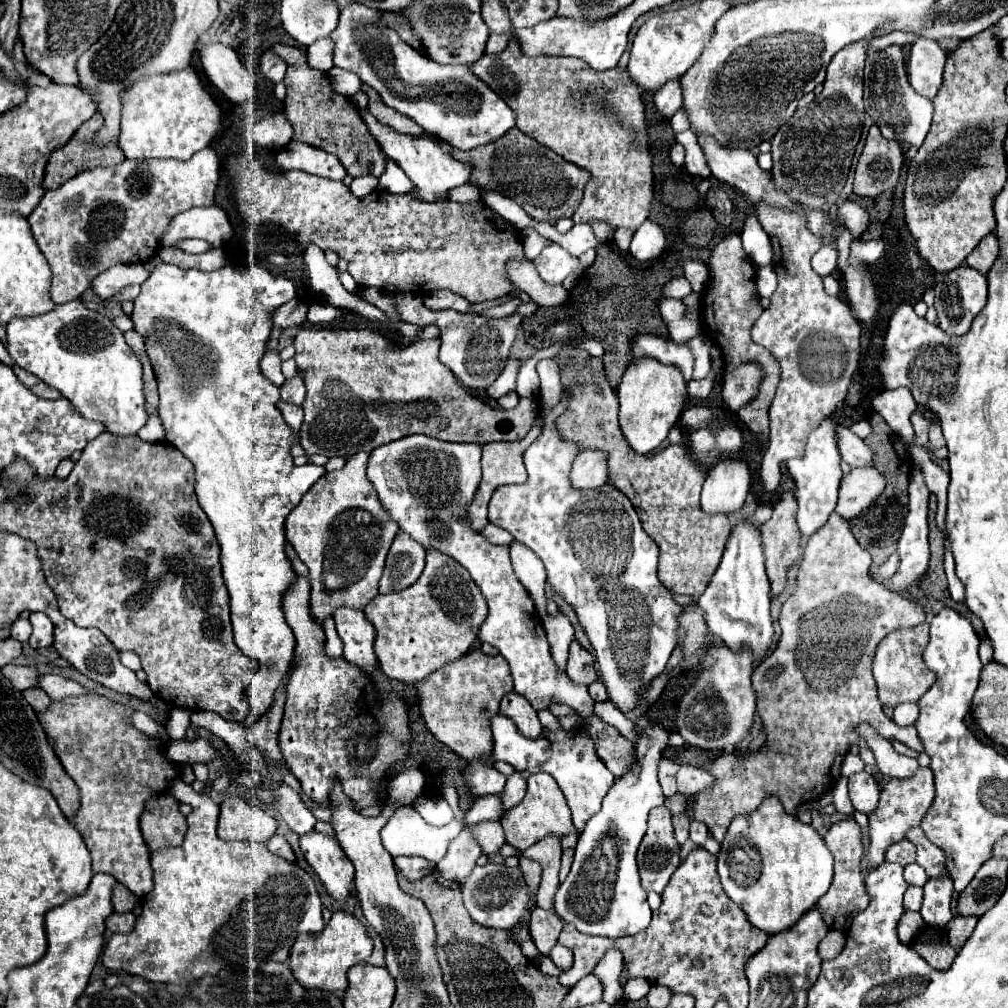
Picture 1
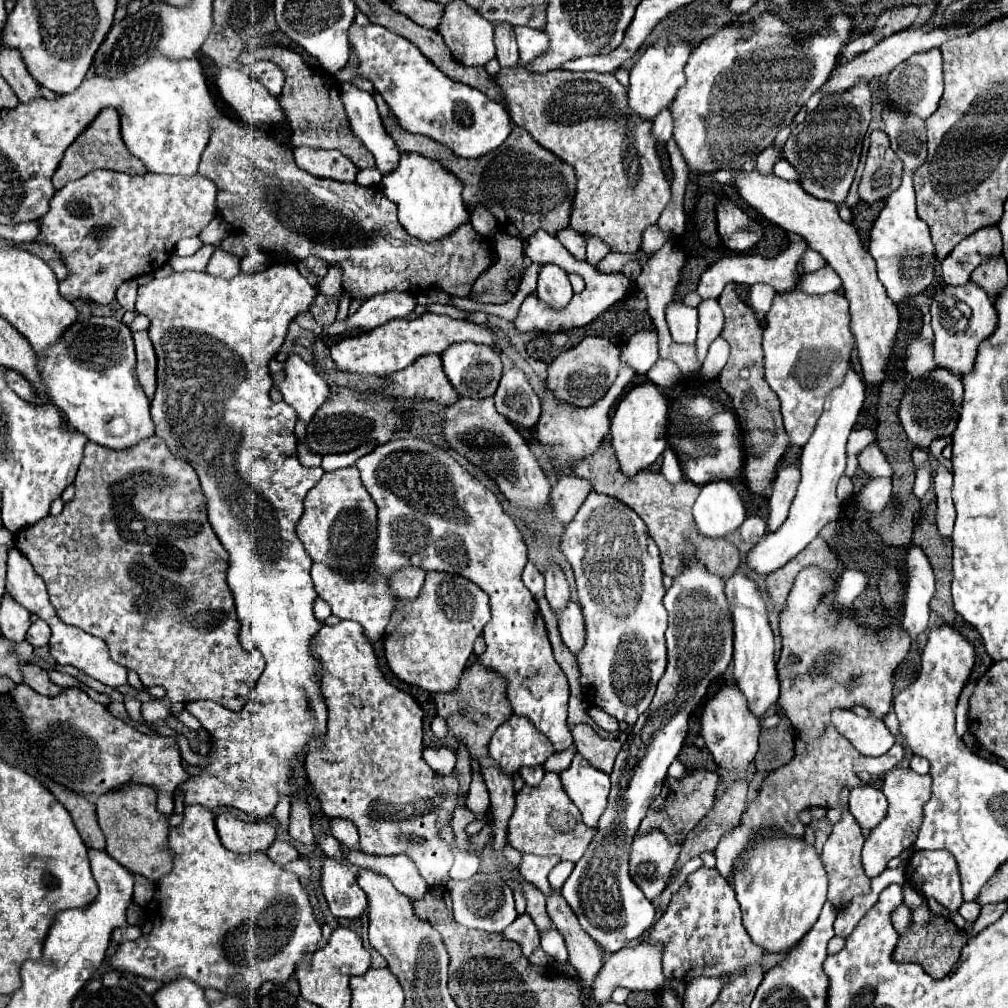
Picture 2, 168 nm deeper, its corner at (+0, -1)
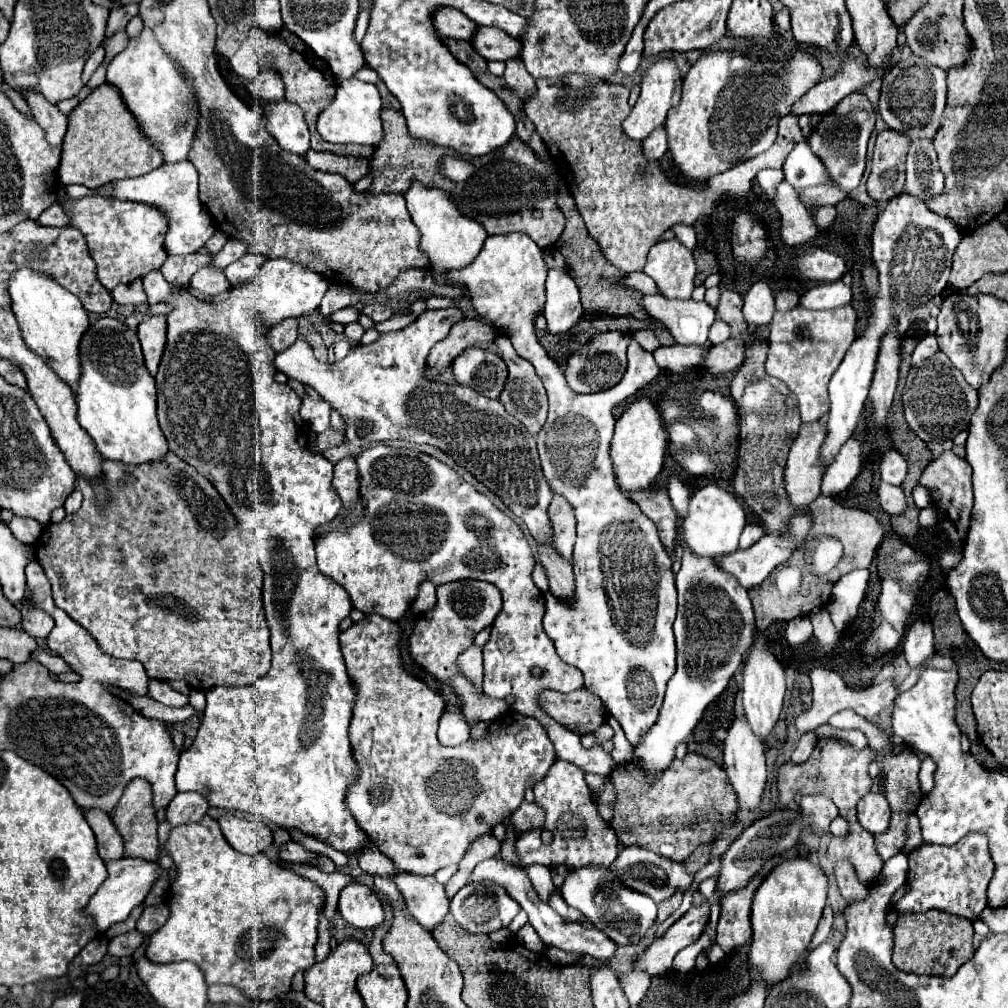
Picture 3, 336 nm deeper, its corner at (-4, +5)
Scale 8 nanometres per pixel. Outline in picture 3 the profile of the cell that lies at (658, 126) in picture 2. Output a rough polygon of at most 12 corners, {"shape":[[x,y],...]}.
{"shape":[[663,126],[643,142],[643,156],[649,162],[661,160],[667,152]]}

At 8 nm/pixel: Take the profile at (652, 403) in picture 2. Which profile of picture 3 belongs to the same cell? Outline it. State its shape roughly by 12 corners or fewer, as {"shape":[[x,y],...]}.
{"shape":[[649,398],[621,414],[611,440],[619,488],[647,488],[667,432]]}

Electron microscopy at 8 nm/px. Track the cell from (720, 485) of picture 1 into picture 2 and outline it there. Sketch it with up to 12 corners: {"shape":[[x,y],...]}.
{"shape":[[707,482],[695,500],[701,534],[719,538],[743,524],[731,482]]}

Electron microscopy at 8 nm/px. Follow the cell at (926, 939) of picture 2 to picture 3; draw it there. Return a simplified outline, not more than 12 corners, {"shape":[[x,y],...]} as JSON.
{"shape":[[947,912],[905,914],[893,964],[953,976],[973,958],[973,924]]}

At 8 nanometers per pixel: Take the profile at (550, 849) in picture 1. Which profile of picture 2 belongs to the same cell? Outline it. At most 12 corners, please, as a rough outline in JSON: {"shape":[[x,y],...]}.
{"shape":[[561,892],[547,914],[565,938],[569,964],[589,986],[603,966],[599,944],[579,926]]}

